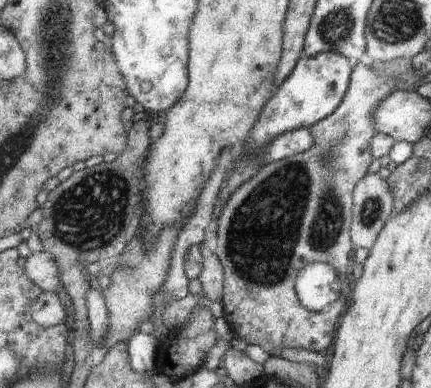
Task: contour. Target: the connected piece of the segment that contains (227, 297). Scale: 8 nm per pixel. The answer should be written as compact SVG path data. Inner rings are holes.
M369 61L352 68L348 89L339 106L329 116L308 128L312 143L305 152L261 167L230 194L221 210L217 210L219 231L214 253L224 270L220 302L224 319L232 326L237 338L248 342L253 349L265 351L268 356L275 356L274 348L303 348L318 353L327 350L333 344L339 320L347 310L348 303L344 297L334 302L329 311L311 313L301 306L293 280L309 263L327 263L341 278L345 296L352 284L355 248L350 239L350 226L354 188L368 173L367 169L374 160L370 151L371 139L378 133L374 125L374 112L385 97L398 90L395 82L399 74L380 74L369 66Z

